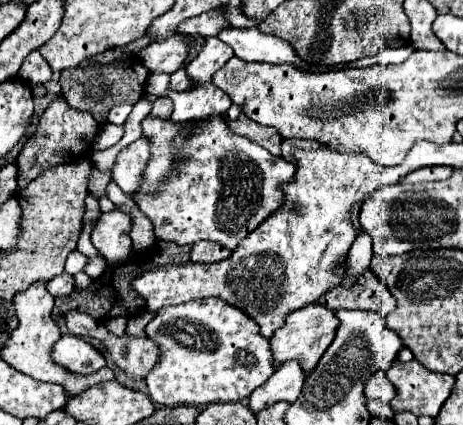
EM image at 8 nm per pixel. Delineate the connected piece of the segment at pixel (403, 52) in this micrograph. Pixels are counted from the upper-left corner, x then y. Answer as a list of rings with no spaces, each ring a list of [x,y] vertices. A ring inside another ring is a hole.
[[[410,44],[400,46],[400,48],[384,48],[384,50],[380,50],[378,54],[370,56],[370,58],[358,60],[358,64],[360,64],[360,68],[362,66],[374,66],[374,64],[396,64],[396,62],[406,60],[412,52],[414,52],[414,48],[410,48]]]

